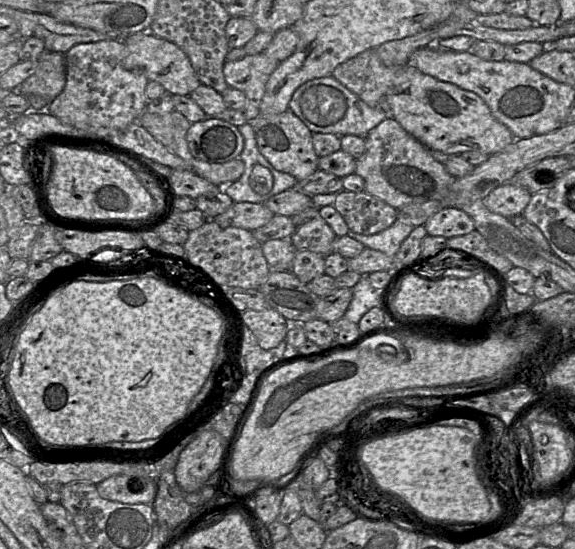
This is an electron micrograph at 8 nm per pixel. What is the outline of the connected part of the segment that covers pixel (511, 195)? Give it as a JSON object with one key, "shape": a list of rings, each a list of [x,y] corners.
{"shape":[[[504,183],[491,191],[483,202],[491,212],[512,218],[523,213],[531,197],[528,190]]]}

